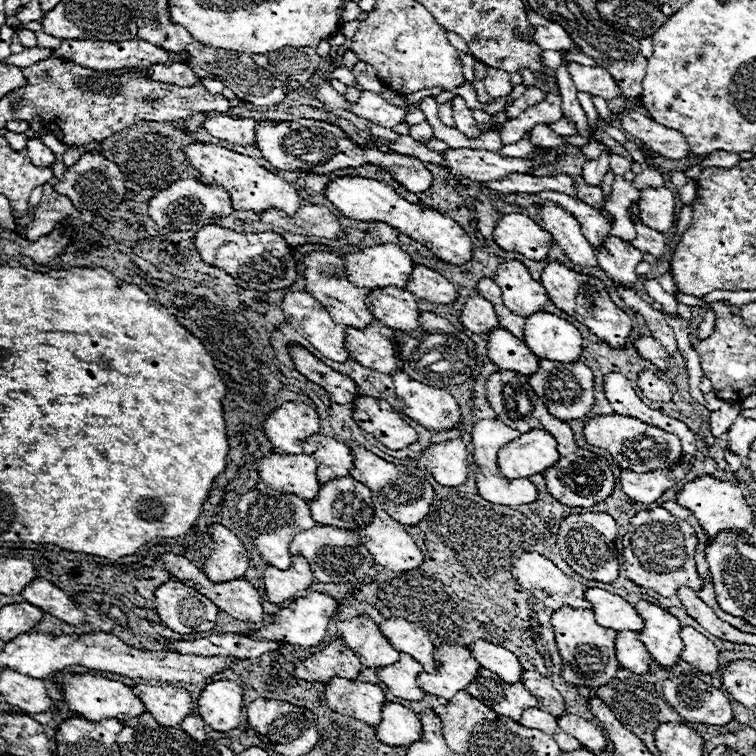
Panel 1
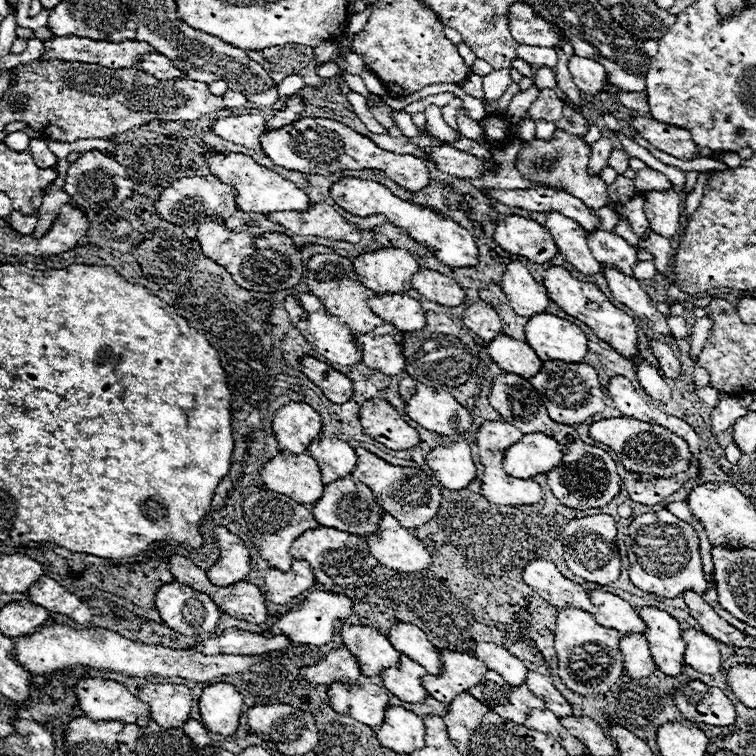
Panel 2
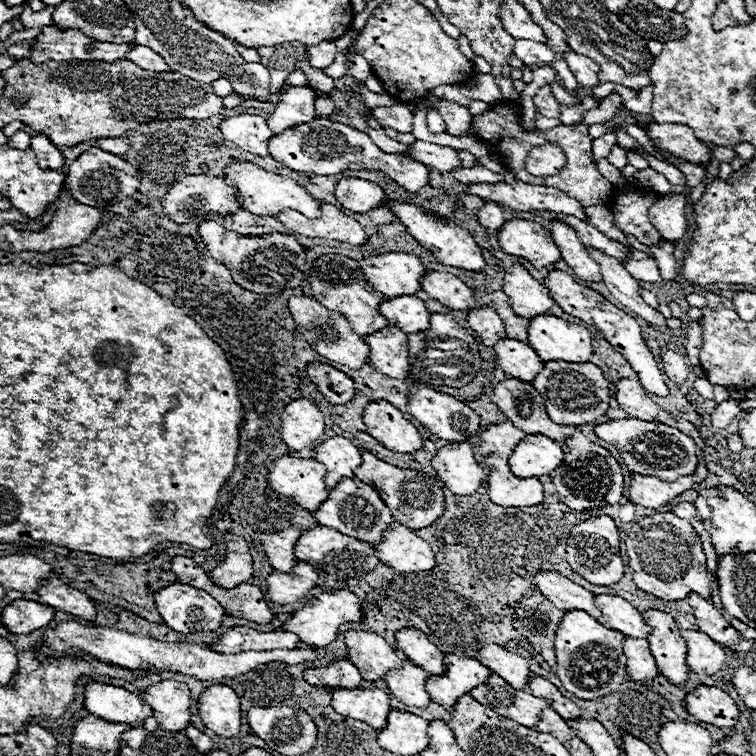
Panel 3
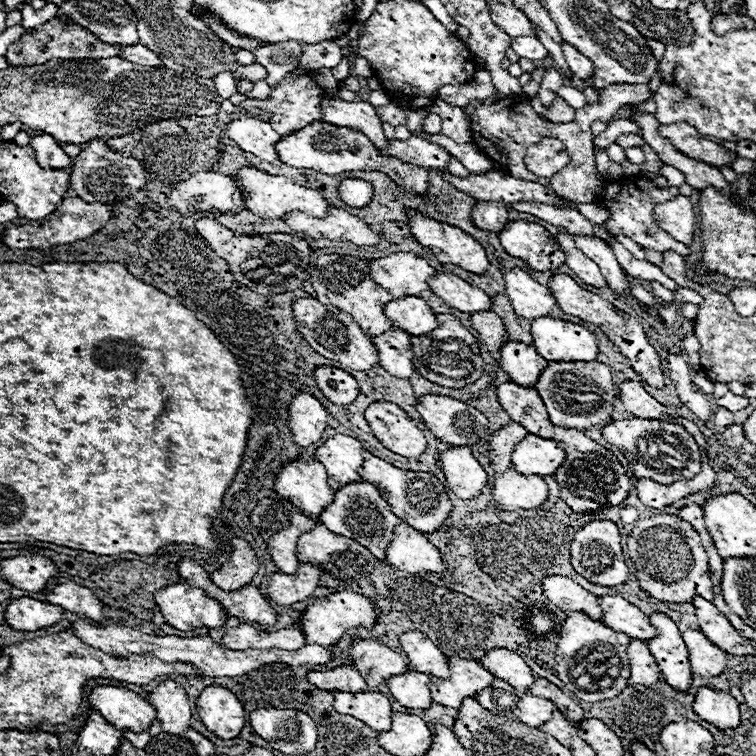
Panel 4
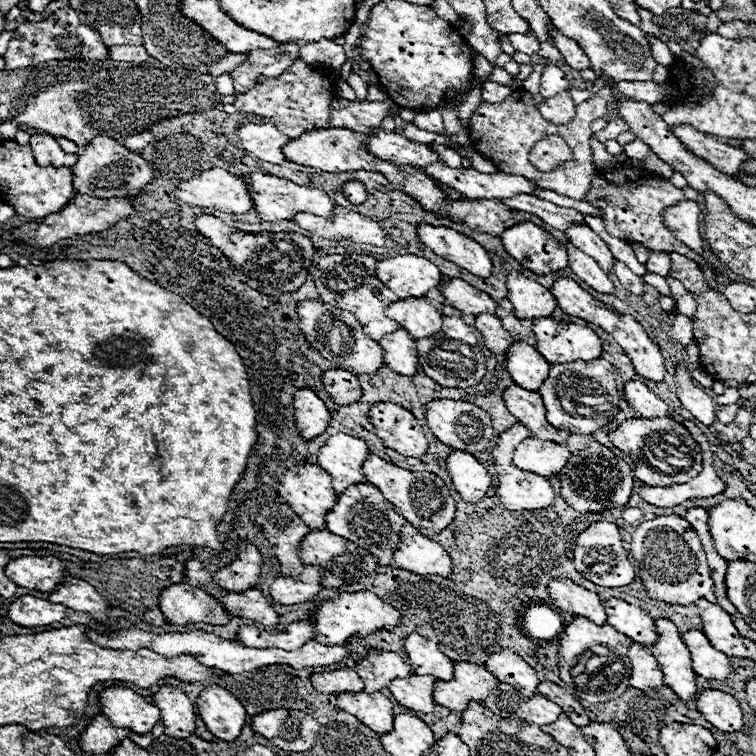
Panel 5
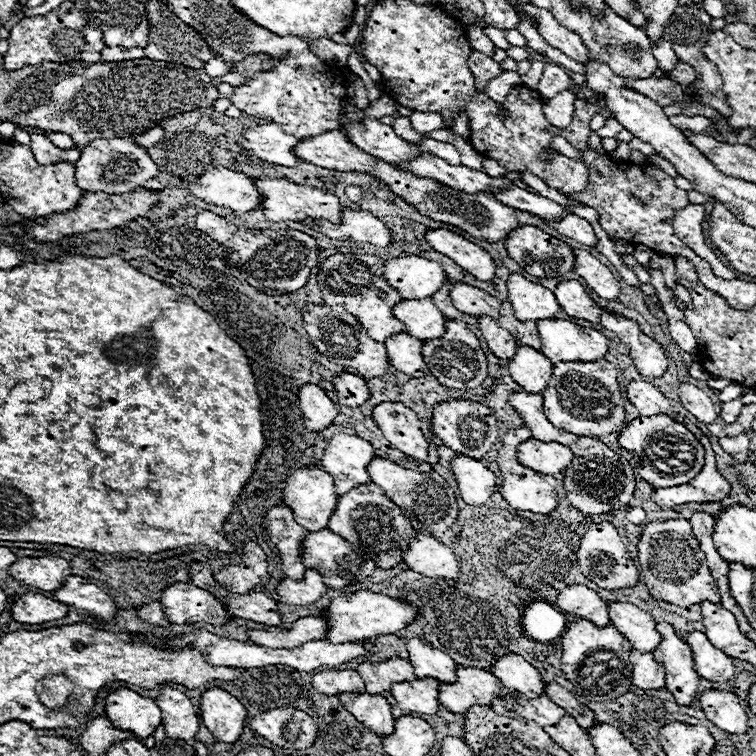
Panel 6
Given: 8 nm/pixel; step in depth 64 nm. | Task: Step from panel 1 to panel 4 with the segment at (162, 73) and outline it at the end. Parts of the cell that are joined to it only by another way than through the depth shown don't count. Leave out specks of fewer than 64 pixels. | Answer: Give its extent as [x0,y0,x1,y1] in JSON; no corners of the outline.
[122,44,162,68]

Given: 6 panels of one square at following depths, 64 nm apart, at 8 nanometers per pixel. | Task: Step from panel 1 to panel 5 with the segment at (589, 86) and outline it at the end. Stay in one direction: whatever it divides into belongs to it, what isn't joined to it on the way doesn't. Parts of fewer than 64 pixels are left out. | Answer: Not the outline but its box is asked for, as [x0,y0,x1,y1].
[554,28,590,70]

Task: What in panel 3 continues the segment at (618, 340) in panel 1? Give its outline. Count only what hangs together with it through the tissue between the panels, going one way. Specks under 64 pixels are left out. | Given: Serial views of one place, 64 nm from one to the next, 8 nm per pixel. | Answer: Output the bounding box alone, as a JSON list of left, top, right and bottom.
[546,270,670,396]

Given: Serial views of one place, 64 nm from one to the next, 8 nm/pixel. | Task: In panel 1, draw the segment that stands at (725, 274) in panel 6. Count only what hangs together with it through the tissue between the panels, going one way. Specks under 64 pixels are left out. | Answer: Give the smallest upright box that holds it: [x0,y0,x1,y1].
[638,186,676,232]

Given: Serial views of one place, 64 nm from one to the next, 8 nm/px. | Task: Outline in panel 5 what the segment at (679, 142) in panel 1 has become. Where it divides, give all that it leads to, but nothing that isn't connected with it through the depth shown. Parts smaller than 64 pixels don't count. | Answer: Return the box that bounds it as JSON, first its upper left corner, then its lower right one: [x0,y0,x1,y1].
[670,124,748,176]

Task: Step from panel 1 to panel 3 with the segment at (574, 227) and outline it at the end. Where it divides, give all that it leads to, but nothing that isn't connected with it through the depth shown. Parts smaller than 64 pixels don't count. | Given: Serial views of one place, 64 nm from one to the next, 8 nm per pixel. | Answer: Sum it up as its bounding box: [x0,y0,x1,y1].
[550,220,602,282]

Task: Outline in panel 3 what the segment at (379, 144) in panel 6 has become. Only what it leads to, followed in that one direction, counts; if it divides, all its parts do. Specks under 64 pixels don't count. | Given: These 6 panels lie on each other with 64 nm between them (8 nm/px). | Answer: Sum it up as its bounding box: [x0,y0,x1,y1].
[408,142,462,172]

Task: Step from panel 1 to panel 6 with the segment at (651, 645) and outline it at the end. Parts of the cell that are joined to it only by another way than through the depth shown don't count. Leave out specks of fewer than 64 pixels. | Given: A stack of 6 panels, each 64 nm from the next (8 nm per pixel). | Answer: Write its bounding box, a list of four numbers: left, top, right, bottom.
[652,622,700,706]

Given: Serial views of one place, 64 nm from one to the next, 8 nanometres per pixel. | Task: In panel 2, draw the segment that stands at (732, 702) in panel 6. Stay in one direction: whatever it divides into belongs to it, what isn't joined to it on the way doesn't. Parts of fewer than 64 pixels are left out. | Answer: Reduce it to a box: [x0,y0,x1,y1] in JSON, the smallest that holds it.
[672,680,736,726]

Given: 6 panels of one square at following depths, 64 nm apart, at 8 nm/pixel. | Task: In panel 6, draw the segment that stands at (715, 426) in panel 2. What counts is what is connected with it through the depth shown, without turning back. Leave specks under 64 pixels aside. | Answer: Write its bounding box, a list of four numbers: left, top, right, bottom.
[720,398,744,424]

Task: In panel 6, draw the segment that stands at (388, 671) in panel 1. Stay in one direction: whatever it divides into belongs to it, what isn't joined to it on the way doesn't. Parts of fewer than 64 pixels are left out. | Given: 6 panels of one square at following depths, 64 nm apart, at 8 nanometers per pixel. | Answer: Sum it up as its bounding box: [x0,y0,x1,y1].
[390,678,438,714]

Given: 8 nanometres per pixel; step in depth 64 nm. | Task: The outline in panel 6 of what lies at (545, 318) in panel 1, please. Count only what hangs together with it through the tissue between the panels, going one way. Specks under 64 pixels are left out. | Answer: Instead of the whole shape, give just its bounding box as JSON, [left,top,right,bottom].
[536,320,608,364]

